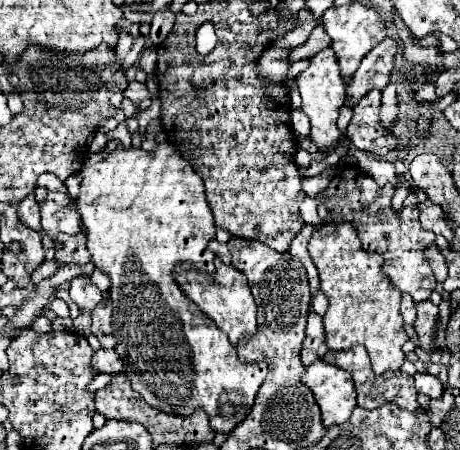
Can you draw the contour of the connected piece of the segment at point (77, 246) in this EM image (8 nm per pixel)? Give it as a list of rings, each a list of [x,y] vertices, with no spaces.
[[[79,234],[79,236],[59,236],[59,240],[55,242],[55,258],[57,258],[57,264],[59,264],[59,266],[79,264],[79,266],[87,272],[85,278],[93,272],[93,262],[91,262],[89,250],[85,250],[85,234]]]

